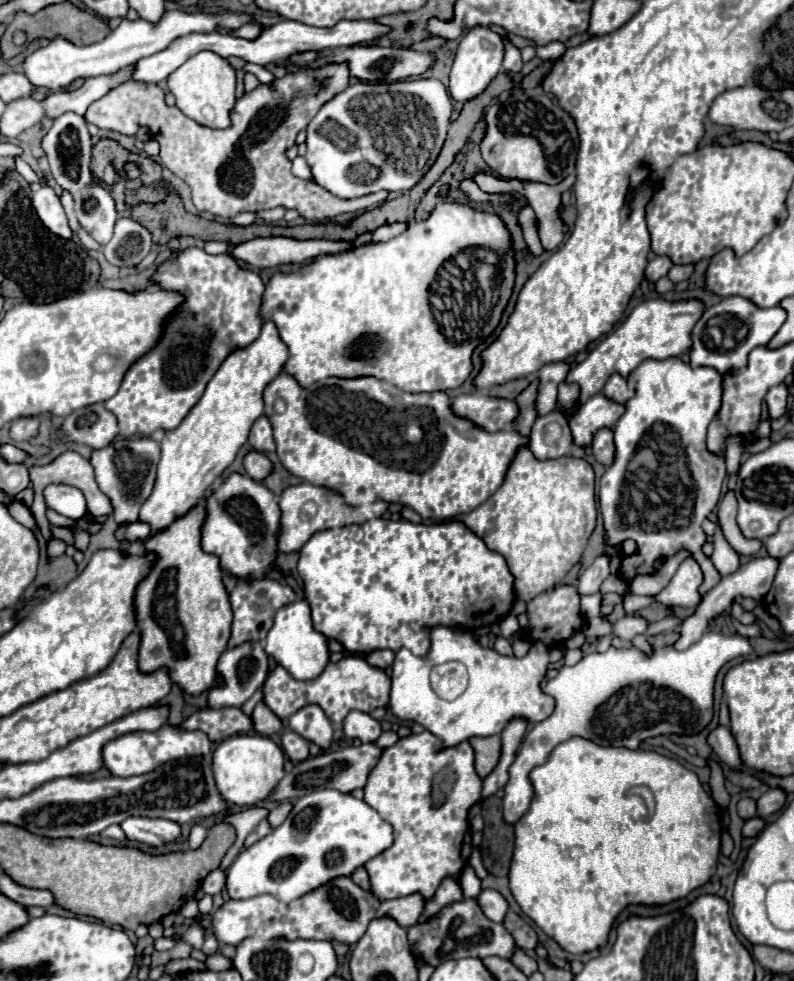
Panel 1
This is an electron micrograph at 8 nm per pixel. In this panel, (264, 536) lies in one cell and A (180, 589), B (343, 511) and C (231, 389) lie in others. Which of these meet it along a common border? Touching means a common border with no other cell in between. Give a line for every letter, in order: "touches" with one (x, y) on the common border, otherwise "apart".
A: touches (200, 539)
B: touches (278, 524)
C: touches (211, 488)

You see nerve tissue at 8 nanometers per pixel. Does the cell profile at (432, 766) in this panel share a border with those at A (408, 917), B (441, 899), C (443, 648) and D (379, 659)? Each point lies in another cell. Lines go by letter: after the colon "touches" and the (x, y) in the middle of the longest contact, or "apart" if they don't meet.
A: touches (402, 896)
B: touches (440, 884)
C: touches (437, 741)
D: apart

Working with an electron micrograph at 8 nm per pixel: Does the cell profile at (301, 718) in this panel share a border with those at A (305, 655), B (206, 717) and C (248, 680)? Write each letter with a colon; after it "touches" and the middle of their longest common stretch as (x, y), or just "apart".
A: apart
B: apart
C: apart

